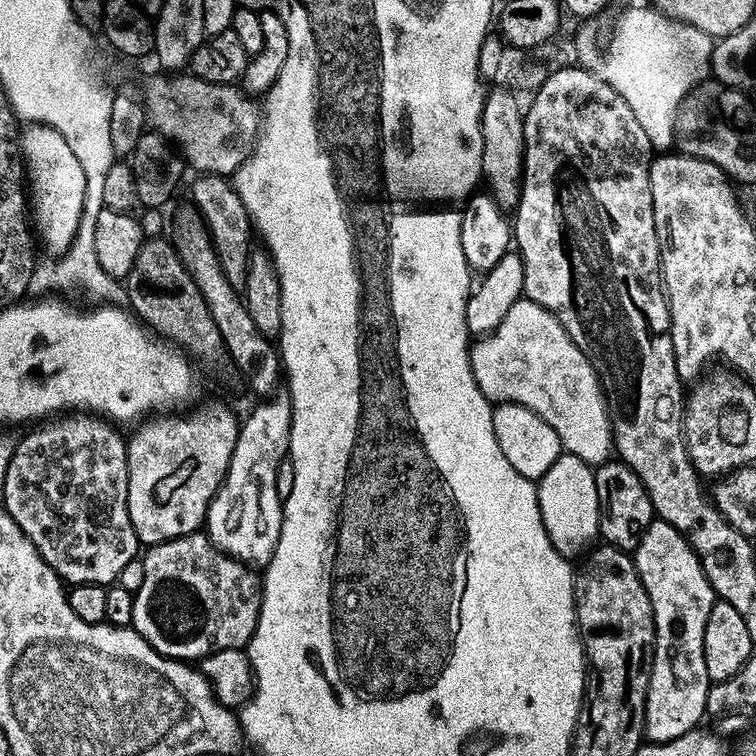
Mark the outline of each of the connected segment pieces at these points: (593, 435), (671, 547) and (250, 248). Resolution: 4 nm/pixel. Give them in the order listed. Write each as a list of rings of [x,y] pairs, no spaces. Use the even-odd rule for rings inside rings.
[[[521,298],[498,330],[475,341],[470,359],[474,378],[493,405],[517,404],[538,414],[558,434],[561,449],[588,465],[599,466],[613,459],[612,414],[604,385],[587,354],[574,346],[554,314]]]
[[[653,520],[634,559],[642,586],[650,594],[656,623],[656,652],[652,656],[644,731],[651,743],[665,744],[697,731],[708,716],[706,622],[710,622],[710,610],[714,610],[718,597],[688,539],[665,520]]]
[[[200,174],[195,178],[197,180],[192,184],[193,201],[191,200],[191,203],[210,230],[216,253],[222,262],[222,270],[230,286],[244,290],[247,286],[248,267],[254,251],[254,244],[252,244],[254,229],[246,206],[236,192],[235,183],[231,179],[211,174]]]

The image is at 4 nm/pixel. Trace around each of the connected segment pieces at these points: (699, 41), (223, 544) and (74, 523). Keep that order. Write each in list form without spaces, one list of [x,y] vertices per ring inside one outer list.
[[[650,6],[632,8],[619,20],[608,52],[604,54],[598,44],[600,34],[596,26],[592,22],[580,26],[576,38],[579,65],[600,76],[640,114],[653,151],[660,154],[671,151],[686,98],[711,75],[716,45],[713,37],[696,27],[679,24]]]
[[[273,395],[267,402],[261,403],[264,405],[248,421],[240,424],[240,437],[234,447],[228,476],[209,506],[206,523],[206,535],[219,552],[225,552],[241,564],[260,570],[267,569],[274,558],[284,525],[284,501],[280,500],[278,494],[278,470],[285,467],[292,451],[292,397],[280,395]]]
[[[78,412],[70,414],[65,418],[58,418],[43,423],[37,428],[40,429],[30,433],[26,438],[23,437],[19,441],[12,462],[10,462],[8,478],[6,478],[5,498],[2,501],[4,510],[14,518],[19,528],[34,542],[34,546],[42,554],[43,560],[59,574],[60,579],[65,583],[75,587],[84,584],[98,585],[105,588],[109,587],[119,581],[122,570],[139,557],[138,550],[141,551],[142,548],[141,542],[137,538],[134,530],[128,506],[130,470],[127,441],[125,437],[122,438],[118,432],[120,430],[115,425],[93,413]]]

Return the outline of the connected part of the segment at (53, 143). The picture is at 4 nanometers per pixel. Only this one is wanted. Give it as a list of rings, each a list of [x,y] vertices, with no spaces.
[[[45,124],[28,126],[22,132],[22,159],[26,165],[26,184],[30,189],[30,216],[39,239],[49,244],[56,254],[65,253],[78,234],[82,222],[86,174],[78,163],[70,142]]]

